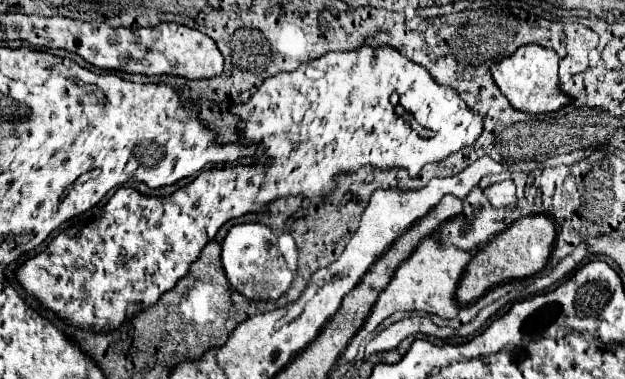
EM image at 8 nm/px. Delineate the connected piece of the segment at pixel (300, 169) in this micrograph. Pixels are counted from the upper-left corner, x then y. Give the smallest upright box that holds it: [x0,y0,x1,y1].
[16,46,483,332]

